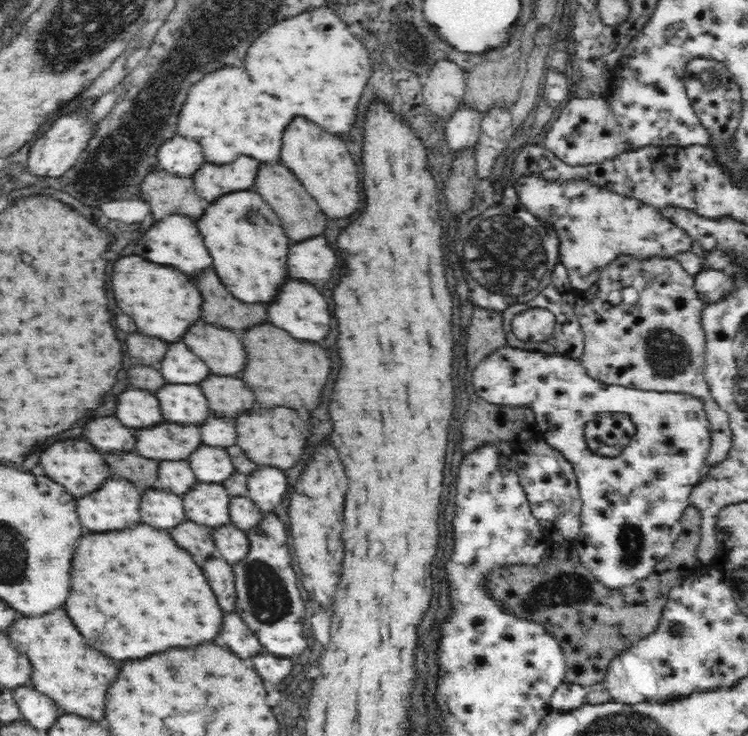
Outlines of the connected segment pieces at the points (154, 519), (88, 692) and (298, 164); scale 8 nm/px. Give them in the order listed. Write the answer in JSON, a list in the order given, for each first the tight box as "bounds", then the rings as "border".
[{"bounds":[142,490,186,530],"border":[[[148,490],[142,496],[142,518],[146,524],[162,530],[170,530],[186,522],[186,510],[182,498],[176,494]]]},{"bounds":[10,610,120,720],"border":[[[56,610],[40,618],[20,618],[16,626],[10,628],[10,640],[16,650],[24,652],[32,660],[32,684],[42,694],[54,698],[68,714],[92,720],[104,718],[106,692],[120,674],[120,662],[116,664],[112,658],[94,650],[64,610]]]},{"bounds":[282,118,362,218],"border":[[[294,118],[284,134],[282,162],[290,166],[290,170],[294,170],[298,180],[318,200],[322,212],[328,218],[348,218],[362,206],[356,162],[350,156],[346,142],[342,142],[334,134],[324,132],[318,124],[308,122],[306,118]]]}]

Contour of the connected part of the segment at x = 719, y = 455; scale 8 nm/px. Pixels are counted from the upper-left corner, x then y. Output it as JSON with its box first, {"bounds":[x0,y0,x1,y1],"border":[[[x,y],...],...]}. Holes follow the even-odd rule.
{"bounds":[575,257,732,467],"border":[[[620,257],[611,262],[602,271],[596,286],[581,294],[581,300],[575,305],[575,312],[584,334],[585,347],[582,354],[582,366],[590,378],[600,380],[604,384],[620,384],[638,390],[658,390],[658,392],[674,392],[694,394],[702,398],[710,429],[709,457],[706,467],[716,465],[727,455],[731,447],[732,434],[728,413],[720,410],[717,402],[712,400],[709,388],[704,382],[704,350],[706,333],[703,328],[702,314],[706,306],[701,304],[695,292],[693,275],[687,273],[684,267],[674,258],[644,258],[636,260],[630,257]],[[633,287],[640,292],[640,298],[633,305],[608,306],[607,298],[614,291]]]}

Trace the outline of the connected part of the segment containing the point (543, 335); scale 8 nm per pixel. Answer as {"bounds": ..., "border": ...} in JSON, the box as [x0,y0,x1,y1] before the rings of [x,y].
{"bounds":[511,309,554,342],"border":[[[529,309],[511,321],[511,330],[518,339],[525,342],[546,342],[550,340],[554,318],[550,310]]]}

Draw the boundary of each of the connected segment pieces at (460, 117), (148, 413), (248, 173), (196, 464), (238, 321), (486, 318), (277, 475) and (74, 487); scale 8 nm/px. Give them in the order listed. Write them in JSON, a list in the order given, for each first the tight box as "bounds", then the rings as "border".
[{"bounds":[444,106,483,158],"border":[[[460,106],[444,124],[445,139],[453,158],[462,150],[474,150],[478,144],[483,113],[468,106]]]},{"bounds":[118,390,164,428],"border":[[[128,390],[120,394],[118,418],[128,428],[148,428],[164,422],[158,398],[144,390]]]},{"bounds":[194,158,260,202],"border":[[[236,158],[232,164],[226,166],[206,164],[194,176],[196,192],[200,198],[214,202],[228,192],[248,190],[250,186],[254,186],[258,164],[260,162],[254,162],[254,158]]]},{"bounds":[190,446,234,484],"border":[[[202,446],[190,456],[190,466],[196,474],[197,480],[202,482],[214,482],[220,484],[228,476],[234,474],[234,464],[232,458],[224,448],[212,448],[212,446]]]},{"bounds":[196,268,268,330],"border":[[[208,268],[196,278],[198,288],[204,294],[202,304],[202,318],[210,324],[236,330],[236,328],[250,328],[264,320],[268,320],[268,312],[264,304],[246,306],[246,302],[238,302],[226,286],[220,282],[218,274]]]},{"bounds":[466,306,509,368],"border":[[[474,306],[474,318],[468,326],[466,356],[468,366],[474,368],[498,348],[509,346],[502,312]]]},{"bounds":[248,468,288,513],"border":[[[262,468],[248,478],[248,488],[250,499],[258,508],[264,513],[272,513],[272,510],[280,506],[288,492],[288,478],[278,468]]]},{"bounds":[42,440,112,498],"border":[[[64,440],[64,442],[56,442],[52,444],[44,454],[42,454],[42,466],[46,470],[46,474],[60,482],[70,494],[74,494],[76,498],[88,496],[94,490],[102,488],[102,484],[112,478],[112,472],[104,460],[104,456],[88,442],[82,440]]]}]

